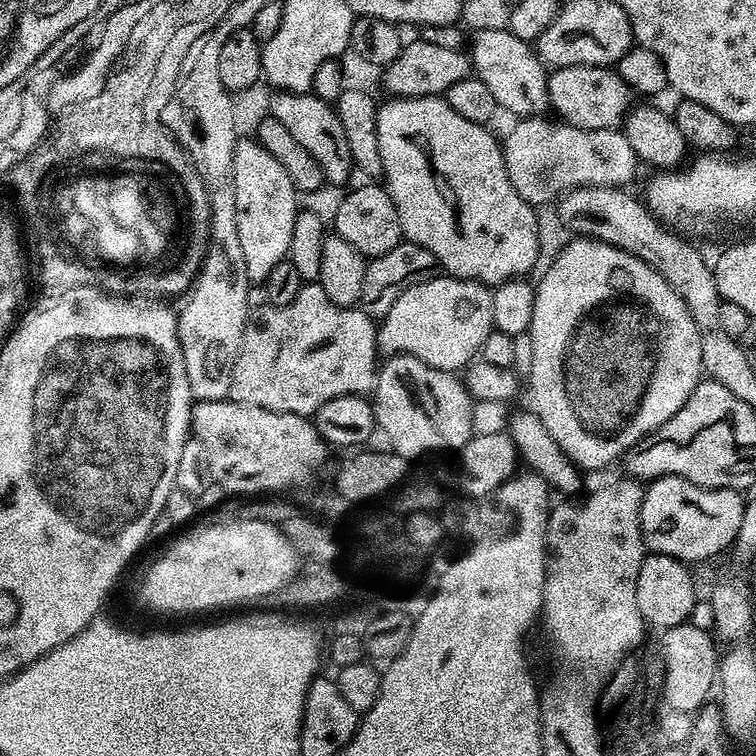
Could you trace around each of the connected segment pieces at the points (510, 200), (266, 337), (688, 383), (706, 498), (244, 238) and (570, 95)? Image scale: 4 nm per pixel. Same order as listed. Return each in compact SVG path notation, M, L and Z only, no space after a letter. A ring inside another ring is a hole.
M419 96L418 98L388 98L377 107L376 121L378 122L378 150L382 153L382 166L384 167L383 183L388 189L390 198L394 202L394 210L398 210L398 222L403 239L409 244L417 244L430 254L436 256L437 265L447 275L457 276L460 280L477 280L480 284L495 286L504 284L507 280L519 280L527 277L528 271L536 264L536 259L540 256L540 224L536 221L537 209L531 204L527 204L514 190L510 182L510 174L506 170L504 161L504 149L501 141L496 140L488 133L489 129L482 124L475 124L462 114L450 110L450 106L443 98L438 96Z
M318 282L301 283L294 302L286 302L286 306L267 302L261 305L248 313L227 399L308 418L330 398L342 398L342 394L358 396L375 389L378 324L359 306L343 308L330 302Z
M575 238L552 260L552 265L544 272L544 277L540 281L535 281L534 287L536 297L534 298L534 318L530 335L532 337L532 365L526 374L526 396L532 399L531 411L536 413L538 418L542 418L542 426L550 430L550 438L562 446L562 450L572 459L577 468L587 470L587 468L608 468L612 463L619 461L631 448L635 448L639 440L644 439L662 422L674 418L678 410L690 398L690 394L700 385L704 367L702 366L702 342L698 338L698 326L694 326L694 318L682 302L682 298L658 274L647 264L645 260L639 260L634 254L624 252L616 248L613 244L608 244L605 240L595 238Z
M659 476L645 487L642 498L640 529L644 535L645 549L652 554L661 552L685 562L708 560L727 548L729 551L735 545L738 526L742 526L745 503L745 497L735 488L703 488L682 476Z
M255 138L237 139L232 167L234 190L234 218L242 242L242 254L246 257L246 274L249 281L263 282L288 255L290 238L294 231L294 218L298 211L296 187L290 182L290 174L271 156Z
M566 66L555 69L549 75L548 102L551 111L563 123L582 130L602 130L620 128L623 125L633 107L634 93L611 67Z

